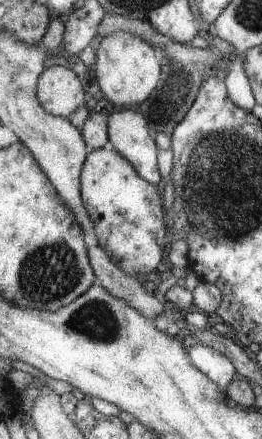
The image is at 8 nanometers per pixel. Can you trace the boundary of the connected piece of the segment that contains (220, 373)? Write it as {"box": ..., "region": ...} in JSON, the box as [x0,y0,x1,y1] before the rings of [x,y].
{"box":[189,345,237,390],"region":[[[203,345],[189,347],[189,355],[192,363],[200,370],[209,375],[214,381],[220,384],[222,390],[234,379],[237,367],[234,362],[223,353],[214,348]]]}

